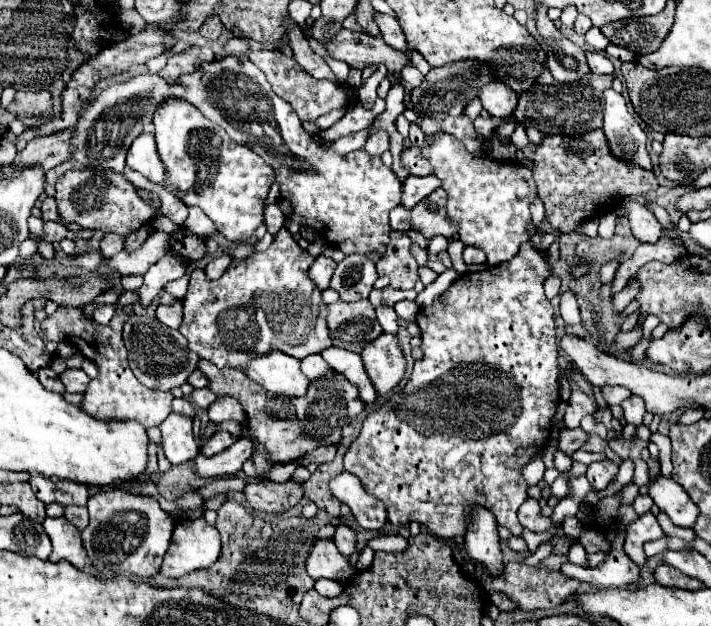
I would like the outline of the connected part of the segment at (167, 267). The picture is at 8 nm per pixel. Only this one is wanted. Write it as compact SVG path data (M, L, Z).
M166 252L143 276L144 282L138 289L142 306L148 308L170 280L184 276L184 270L186 270L186 264L182 264L182 260L176 254Z

